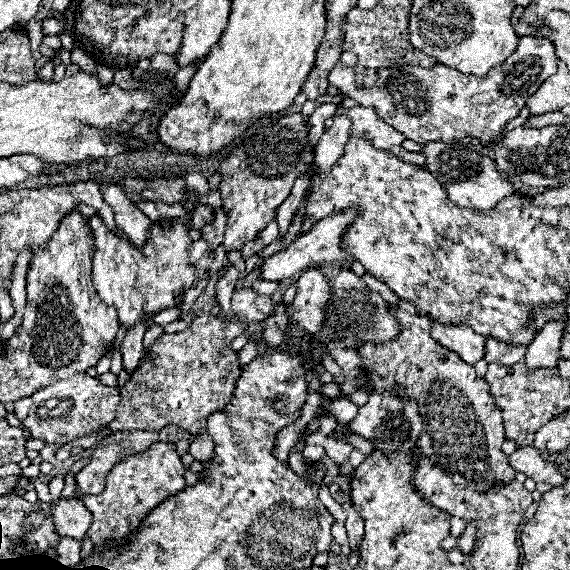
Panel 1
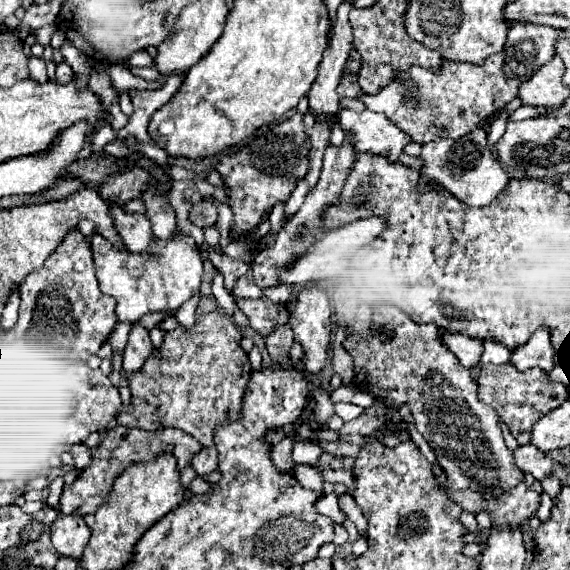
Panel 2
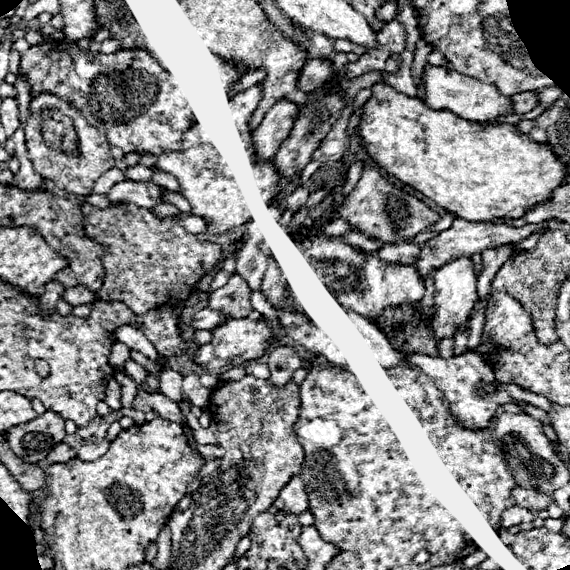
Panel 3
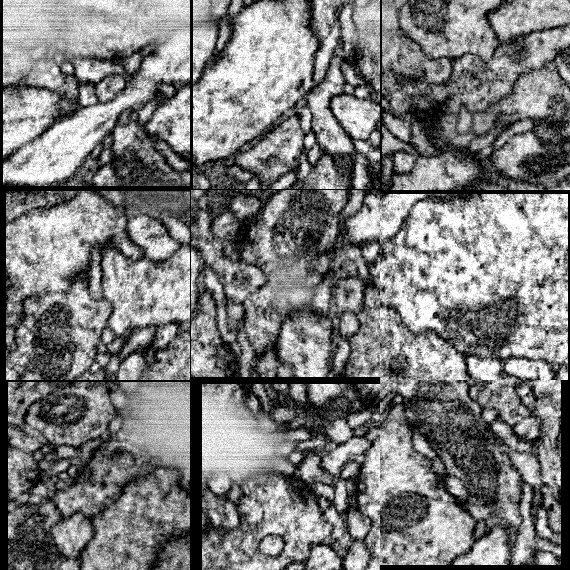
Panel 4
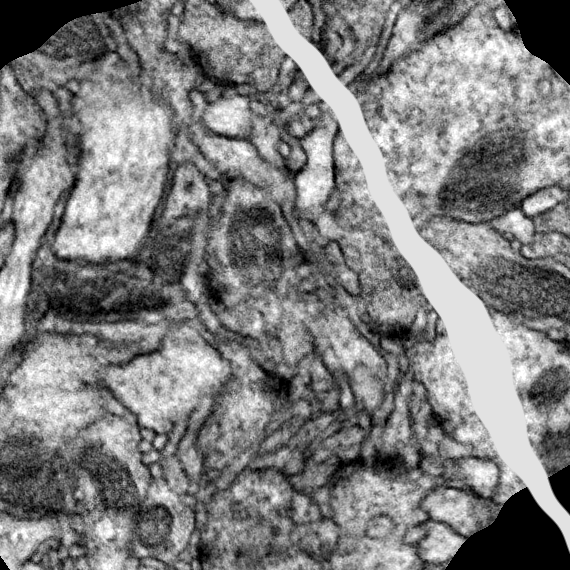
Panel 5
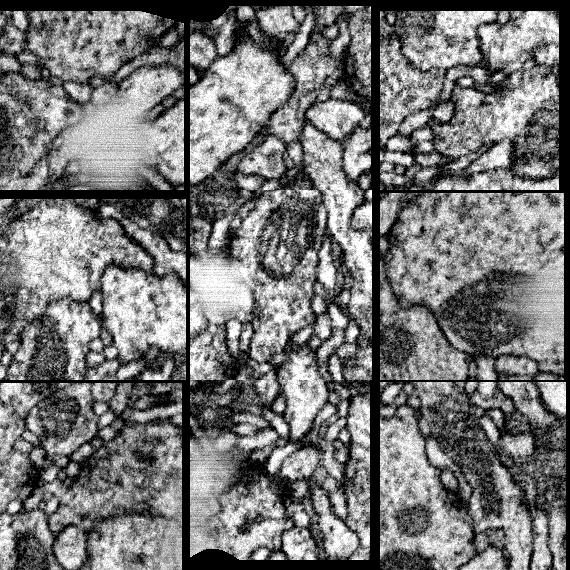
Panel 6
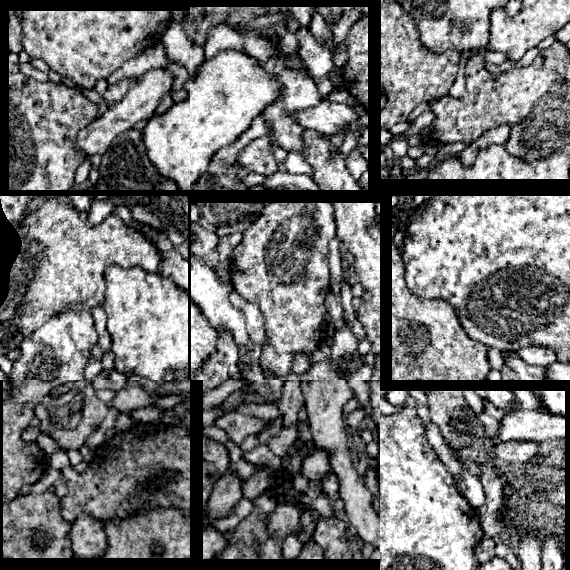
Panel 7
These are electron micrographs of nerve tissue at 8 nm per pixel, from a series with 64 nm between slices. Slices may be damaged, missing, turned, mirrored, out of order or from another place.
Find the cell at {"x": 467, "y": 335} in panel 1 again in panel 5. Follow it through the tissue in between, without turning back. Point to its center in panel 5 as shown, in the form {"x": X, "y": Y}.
{"x": 515, "y": 221}

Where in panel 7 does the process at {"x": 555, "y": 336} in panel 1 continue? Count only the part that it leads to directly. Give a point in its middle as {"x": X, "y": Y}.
{"x": 540, "y": 356}

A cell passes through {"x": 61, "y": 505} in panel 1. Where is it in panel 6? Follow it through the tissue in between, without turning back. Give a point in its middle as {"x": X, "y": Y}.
{"x": 71, "y": 547}

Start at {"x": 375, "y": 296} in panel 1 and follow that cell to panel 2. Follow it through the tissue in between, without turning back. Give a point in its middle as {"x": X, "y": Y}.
{"x": 350, "y": 311}

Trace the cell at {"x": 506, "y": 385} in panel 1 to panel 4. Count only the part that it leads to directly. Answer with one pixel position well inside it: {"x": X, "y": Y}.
{"x": 499, "y": 393}

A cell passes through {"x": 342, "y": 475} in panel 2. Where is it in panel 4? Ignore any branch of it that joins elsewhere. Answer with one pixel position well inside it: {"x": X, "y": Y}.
{"x": 308, "y": 471}

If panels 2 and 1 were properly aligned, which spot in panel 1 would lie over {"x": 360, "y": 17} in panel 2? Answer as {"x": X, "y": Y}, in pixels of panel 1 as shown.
{"x": 354, "y": 19}

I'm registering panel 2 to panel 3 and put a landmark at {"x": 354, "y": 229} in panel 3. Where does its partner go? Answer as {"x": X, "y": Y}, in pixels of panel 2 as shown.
{"x": 273, "y": 200}

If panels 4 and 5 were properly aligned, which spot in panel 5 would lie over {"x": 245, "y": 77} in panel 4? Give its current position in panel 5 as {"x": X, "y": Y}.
{"x": 113, "y": 151}

